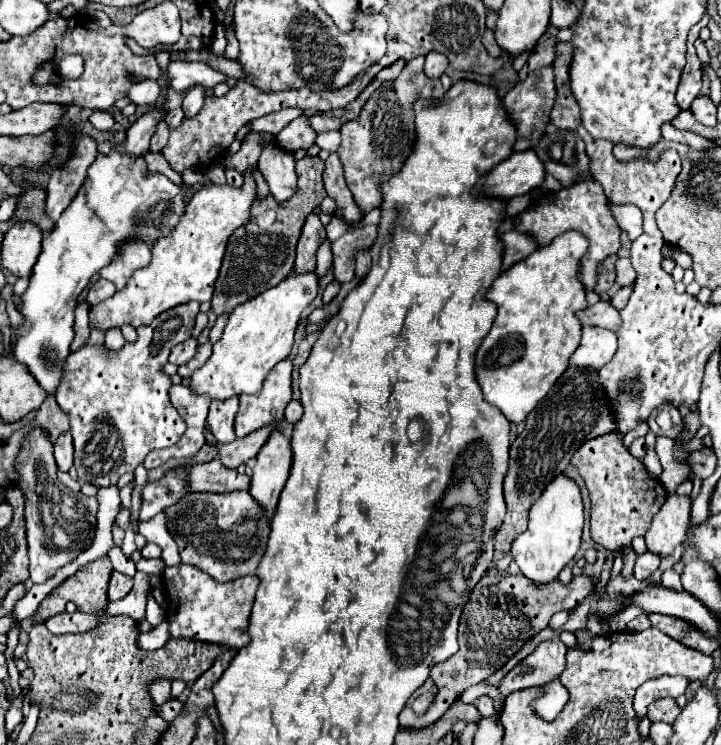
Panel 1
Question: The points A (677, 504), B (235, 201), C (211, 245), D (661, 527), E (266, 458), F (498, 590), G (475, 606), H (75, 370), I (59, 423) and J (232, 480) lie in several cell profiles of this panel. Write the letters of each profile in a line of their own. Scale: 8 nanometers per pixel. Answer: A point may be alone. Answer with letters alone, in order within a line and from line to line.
A D
B C
E
F G
H
I
J

